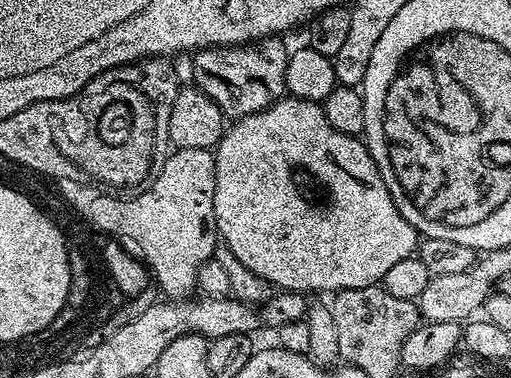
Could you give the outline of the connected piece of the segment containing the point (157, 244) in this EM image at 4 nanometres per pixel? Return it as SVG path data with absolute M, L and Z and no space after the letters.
M203 148L174 149L159 176L138 192L134 202L93 202L93 218L98 222L94 231L113 238L131 257L144 263L169 300L184 300L197 290L199 268L214 257L219 245L213 155L213 150Z

